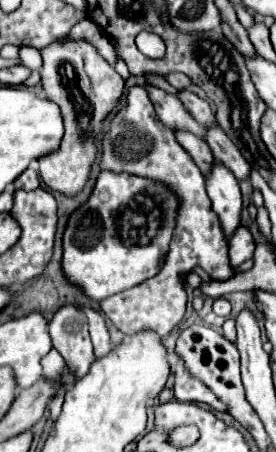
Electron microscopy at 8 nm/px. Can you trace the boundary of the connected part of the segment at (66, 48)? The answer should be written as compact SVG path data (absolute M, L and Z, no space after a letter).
M54 42L42 48L42 58L42 94L60 106L66 134L60 150L38 162L40 178L50 190L74 198L90 178L90 166L102 142L102 122L116 110L124 92L124 80L88 42Z

